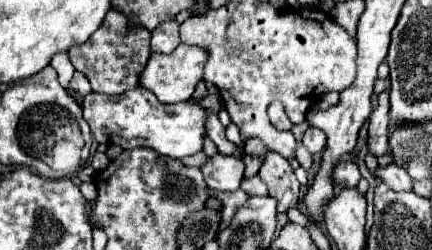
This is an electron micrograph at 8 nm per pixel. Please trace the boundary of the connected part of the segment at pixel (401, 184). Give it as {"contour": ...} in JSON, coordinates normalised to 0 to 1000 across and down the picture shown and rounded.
{"contour":[[[900,656],[900,664],[877,664],[873,672],[873,704],[914,768],[951,768],[956,760],[956,720],[942,696],[942,680]]]}

